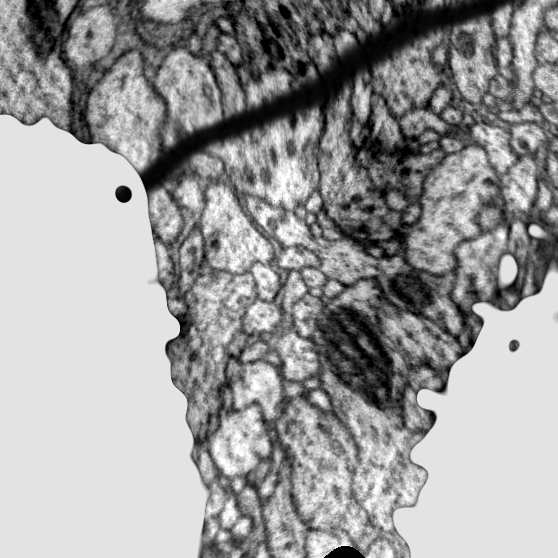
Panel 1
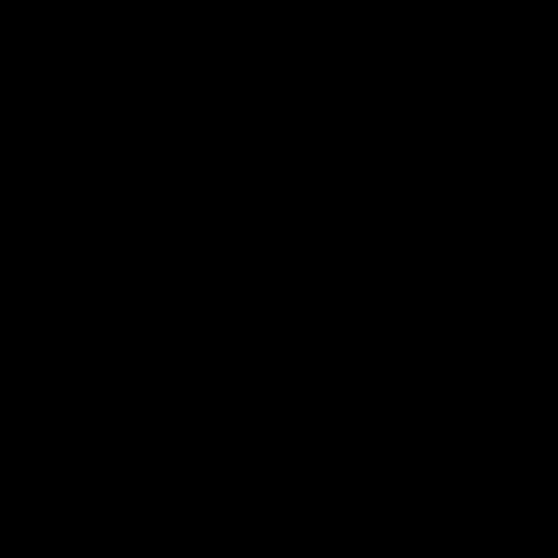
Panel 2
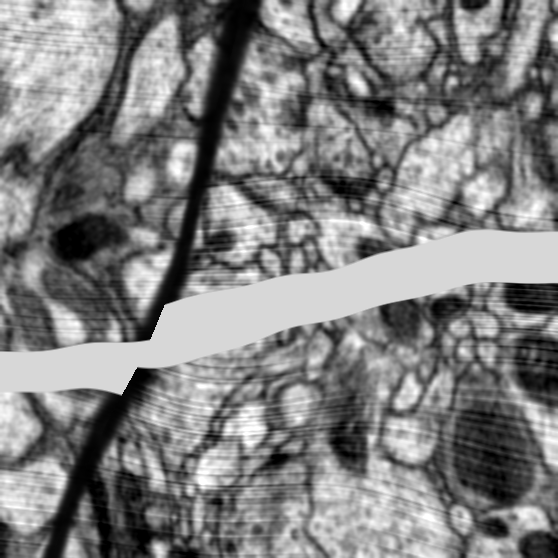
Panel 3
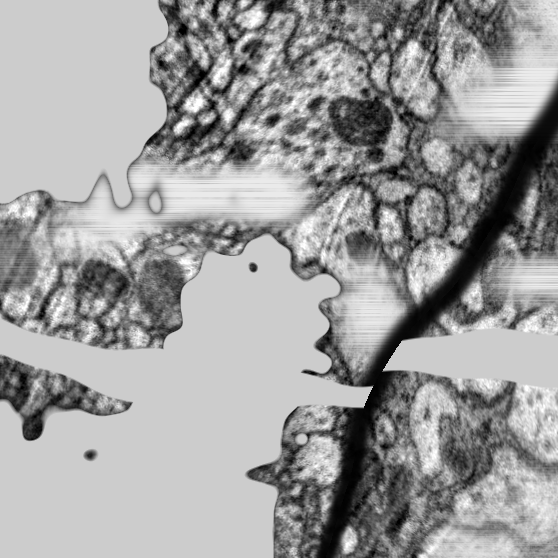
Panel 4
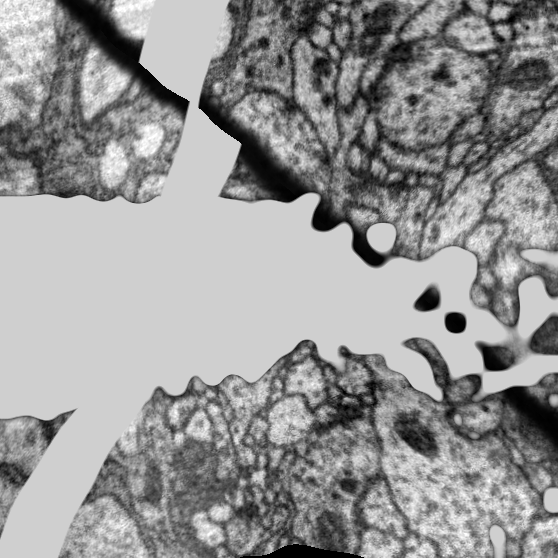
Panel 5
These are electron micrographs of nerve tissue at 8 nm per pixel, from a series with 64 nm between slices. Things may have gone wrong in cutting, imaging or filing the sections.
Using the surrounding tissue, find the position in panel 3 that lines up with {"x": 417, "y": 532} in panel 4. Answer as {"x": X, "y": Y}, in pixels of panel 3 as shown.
{"x": 86, "y": 533}

